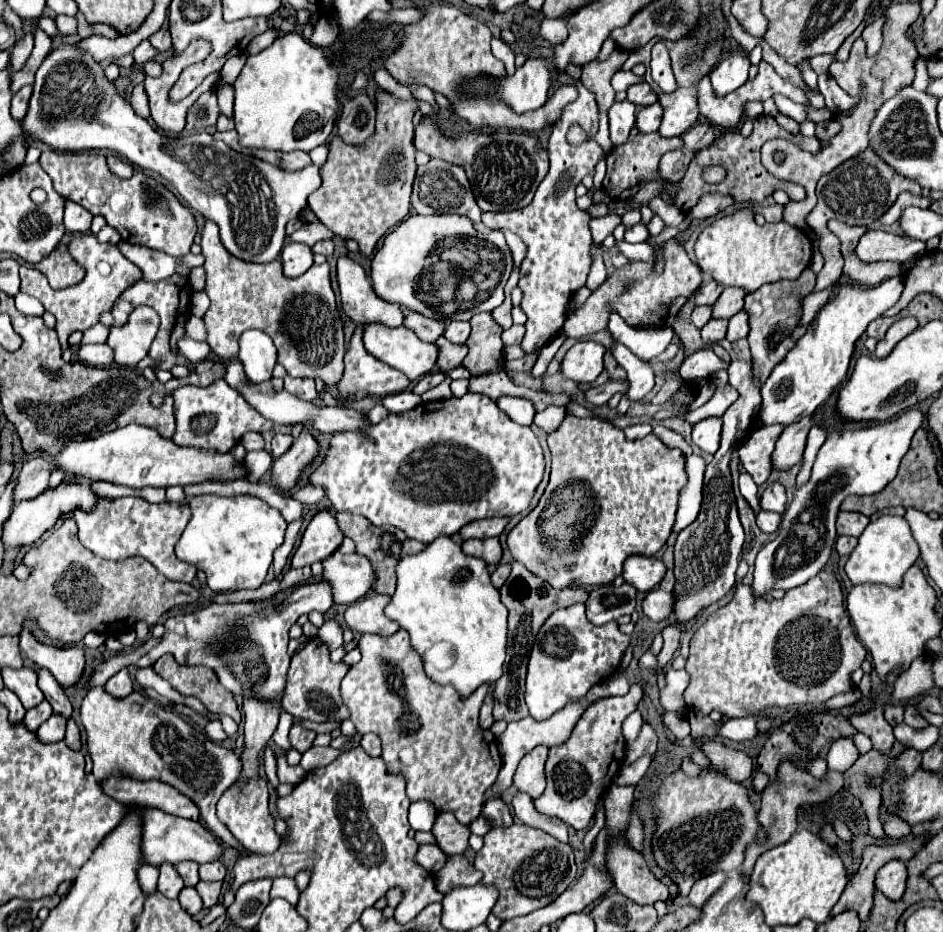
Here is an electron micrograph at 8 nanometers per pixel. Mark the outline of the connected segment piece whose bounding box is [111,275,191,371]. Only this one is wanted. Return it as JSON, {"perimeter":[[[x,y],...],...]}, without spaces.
{"perimeter":[[[171,275],[171,277],[167,277],[167,279],[159,281],[159,283],[149,283],[149,281],[139,279],[135,285],[131,285],[129,289],[125,289],[119,295],[119,299],[115,301],[115,305],[111,309],[111,315],[113,315],[115,323],[111,327],[127,323],[129,313],[137,305],[149,305],[149,307],[153,307],[159,313],[159,317],[161,317],[161,325],[159,325],[159,333],[153,339],[151,349],[149,349],[149,357],[155,361],[155,365],[151,369],[153,371],[159,371],[159,369],[171,371],[171,367],[175,367],[175,365],[189,365],[189,359],[177,347],[177,343],[183,337],[187,337],[185,325],[187,325],[187,319],[189,319],[189,303],[191,303],[191,285],[189,285],[189,279],[183,279],[183,275]]]}

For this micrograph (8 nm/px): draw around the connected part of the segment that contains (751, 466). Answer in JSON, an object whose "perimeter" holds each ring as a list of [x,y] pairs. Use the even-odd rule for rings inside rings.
{"perimeter":[[[779,423],[771,427],[761,427],[753,431],[745,445],[739,447],[741,465],[757,485],[763,485],[771,473],[771,455],[781,431],[783,427],[779,427]]]}

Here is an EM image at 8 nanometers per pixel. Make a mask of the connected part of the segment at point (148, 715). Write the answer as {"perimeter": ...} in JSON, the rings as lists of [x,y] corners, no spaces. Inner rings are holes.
{"perimeter":[[[103,687],[89,689],[81,705],[81,721],[87,733],[87,749],[93,759],[93,777],[99,783],[111,775],[125,775],[137,781],[159,779],[197,803],[205,827],[217,839],[243,851],[215,815],[219,797],[235,783],[241,771],[241,761],[234,750],[225,749],[209,739],[197,739],[195,729],[187,721],[155,705],[137,691],[125,699],[115,699],[107,695]]]}

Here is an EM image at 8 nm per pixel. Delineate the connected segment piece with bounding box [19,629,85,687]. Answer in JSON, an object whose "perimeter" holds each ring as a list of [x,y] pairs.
{"perimeter":[[[23,629],[19,637],[21,637],[21,651],[35,665],[49,669],[63,687],[75,687],[79,683],[85,671],[85,653],[81,647],[73,647],[73,649],[49,647],[35,641],[27,629]]]}

